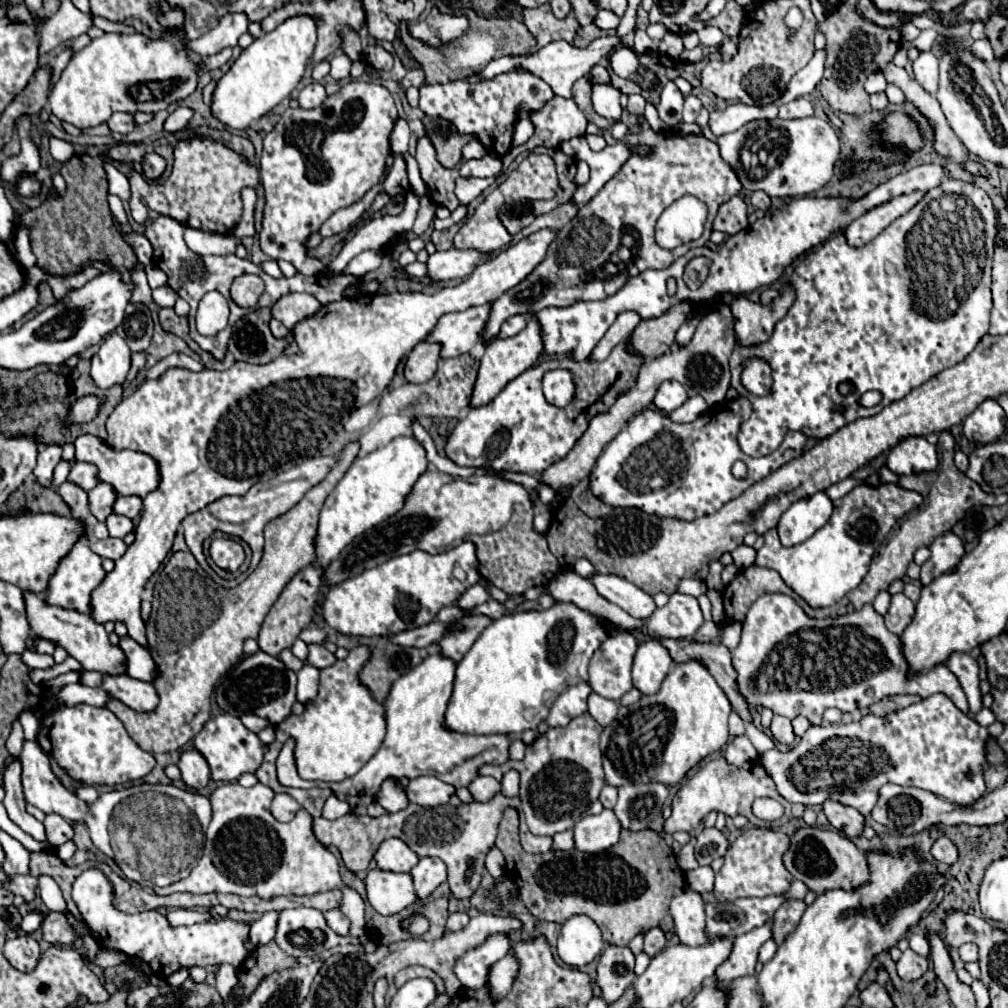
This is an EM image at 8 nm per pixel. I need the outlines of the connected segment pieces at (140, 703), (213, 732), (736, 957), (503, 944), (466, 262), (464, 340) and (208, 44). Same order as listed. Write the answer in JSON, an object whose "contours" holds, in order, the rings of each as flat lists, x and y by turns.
{"contours":[[[106,675,102,689,134,711,152,711,160,701,152,683,132,679,128,675,120,675,120,677]],[[228,713,216,715,204,725,204,729,194,737,194,749,200,751,208,761,214,781,236,781,246,771,254,773,260,767,264,755,258,735,248,731,238,717]],[[766,923,758,929,752,929,736,937,732,943,732,953,728,955,724,965,718,965,716,969,716,979,720,983,728,983,738,977,754,975,754,967,758,961,758,949,770,937,772,937,772,923]],[[492,935,480,947,470,949,464,957,458,959,454,973,468,989,480,989,480,985,488,985,490,967,500,961,510,949,510,941,506,935]],[[448,249,448,251,436,251,428,257,426,269,428,277,432,281,448,281,448,279,464,279,472,273,478,261,488,261,490,257,480,251,460,251,460,249]],[[490,303,466,311,446,313,436,323,436,329,428,333,426,341,436,341,440,345,442,359,468,353,480,341,480,333,486,325,488,313,490,313]],[[244,13,224,15,218,27,206,31,200,39,188,41,188,51,198,57,208,57,220,53,224,47,234,47,238,37,248,31,248,19]]]}

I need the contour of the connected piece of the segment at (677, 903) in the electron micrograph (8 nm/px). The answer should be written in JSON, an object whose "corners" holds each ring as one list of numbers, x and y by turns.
{"corners":[[686,889,682,895,674,897,670,903,670,913,674,917,674,929,680,937,680,943,696,947,710,941,710,935,704,933,704,901,696,891]]}

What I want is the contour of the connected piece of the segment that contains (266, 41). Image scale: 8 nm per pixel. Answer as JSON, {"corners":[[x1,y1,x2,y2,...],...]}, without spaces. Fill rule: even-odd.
{"corners":[[292,17,276,27,272,33,264,33,254,39,250,47,232,63,232,67,220,77,212,93,212,115,232,127,248,129,252,121,270,113,280,101,290,97,302,79,308,59,316,45,316,23,312,17]]}

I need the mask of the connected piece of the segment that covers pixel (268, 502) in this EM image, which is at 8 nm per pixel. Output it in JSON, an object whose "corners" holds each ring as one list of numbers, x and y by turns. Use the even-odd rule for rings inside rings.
{"corners":[[312,457,308,459,308,463,302,463,302,465,296,465,294,469,290,471,284,471,280,473,278,477,272,479,272,485,270,483,256,483,246,495,242,497,220,497,216,499,212,505,206,505,204,509,188,515,184,521,182,521,182,527,184,527,184,539,186,539,186,545,190,549,191,553,194,553,195,559,198,559,198,565,210,576,218,585,225,588,232,588,244,581,250,571,258,565,260,557,262,557,262,547,264,547,264,537,262,537,262,531,264,531,264,525,280,515,284,515,286,511,290,511,314,485,318,485,326,475,328,471,336,465,336,459,334,457],[216,531,222,531,222,533,230,533,230,535,236,535,240,537,242,541,246,541,252,549,252,558,248,569,242,573,237,579,225,580,220,578,207,564,206,555,202,551,202,543,204,539,208,539,210,533,216,533]]}

